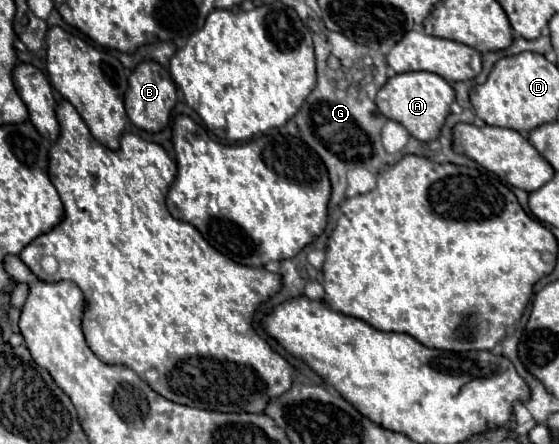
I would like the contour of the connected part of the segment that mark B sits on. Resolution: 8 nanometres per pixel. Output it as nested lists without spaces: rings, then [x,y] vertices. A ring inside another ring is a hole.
[[[141,62],[129,78],[129,90],[125,94],[125,108],[129,120],[145,132],[161,132],[171,118],[177,104],[177,86],[173,84],[169,72],[157,62]]]

